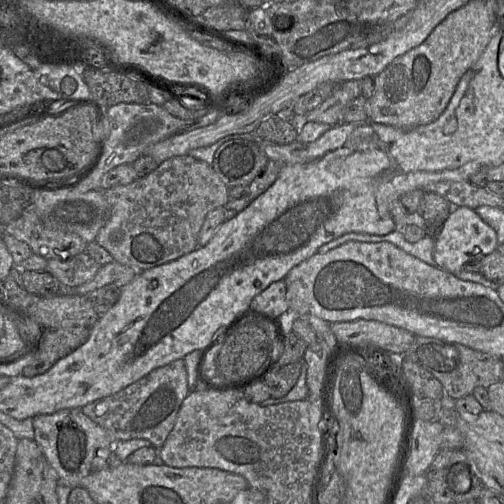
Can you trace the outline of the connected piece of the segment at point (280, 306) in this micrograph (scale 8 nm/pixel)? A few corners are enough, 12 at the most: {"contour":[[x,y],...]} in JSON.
{"contour":[[285,280],[252,300],[249,312],[274,320],[289,309]]}

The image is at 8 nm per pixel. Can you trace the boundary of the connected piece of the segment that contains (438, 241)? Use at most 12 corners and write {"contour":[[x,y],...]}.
{"contour":[[457,206],[434,236],[437,267],[497,250],[495,230],[475,210]]}

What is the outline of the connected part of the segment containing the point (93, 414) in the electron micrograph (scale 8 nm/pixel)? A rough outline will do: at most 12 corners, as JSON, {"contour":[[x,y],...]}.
{"contour":[[184,358],[82,407],[161,448],[190,392]]}

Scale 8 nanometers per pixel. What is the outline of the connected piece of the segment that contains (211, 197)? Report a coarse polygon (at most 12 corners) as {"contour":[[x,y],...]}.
{"contour":[[189,154],[104,190],[95,242],[147,270],[193,251],[229,187]]}

